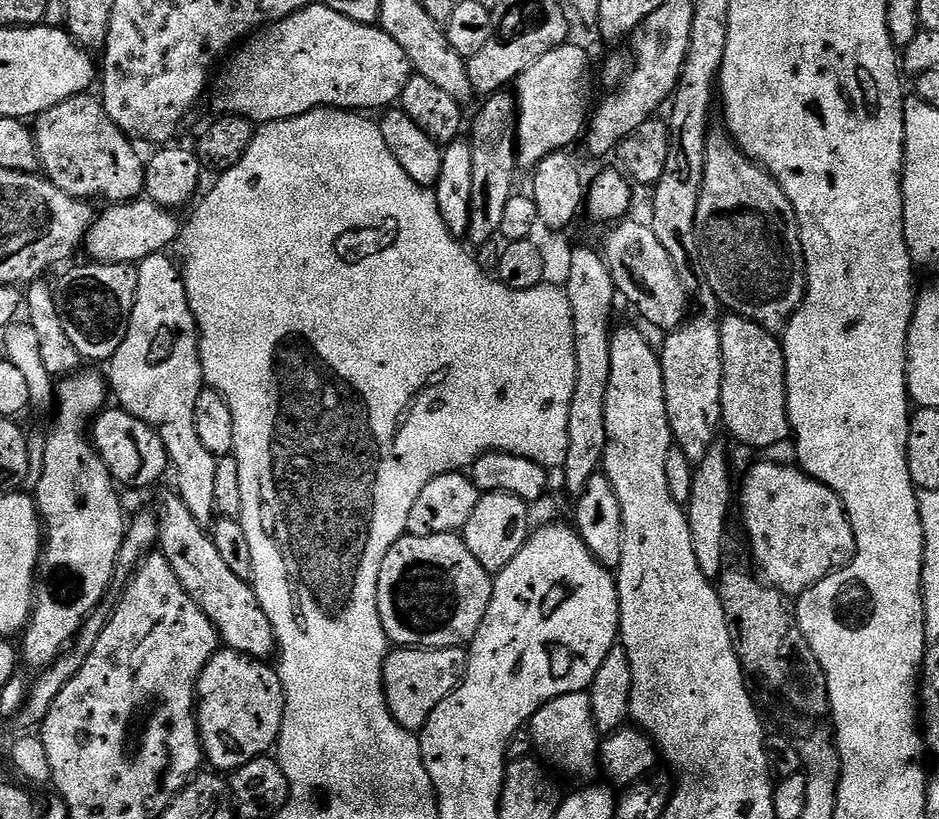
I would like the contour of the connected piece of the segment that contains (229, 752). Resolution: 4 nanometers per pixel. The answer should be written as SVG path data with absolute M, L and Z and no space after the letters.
M217 650L205 665L196 682L196 699L198 701L198 723L200 726L200 746L202 756L216 768L235 770L258 756L271 753L280 739L280 730L284 726L286 701L284 687L275 667L267 668L267 663L244 655L243 652Z

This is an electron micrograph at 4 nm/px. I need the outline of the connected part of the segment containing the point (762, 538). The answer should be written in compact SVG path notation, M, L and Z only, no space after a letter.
M759 463L745 474L744 485L741 486L740 492L738 488L738 512L740 508L740 516L744 519L744 532L748 535L749 542L752 543L752 556L756 559L757 566L764 571L765 575L763 574L763 577L784 593L799 594L806 591L807 588L814 587L822 578L826 578L837 568L842 568L852 561L852 555L856 553L856 535L852 529L852 524L848 520L848 512L844 509L844 501L841 500L840 495L833 488L826 487L821 480L814 479L807 472L791 464Z

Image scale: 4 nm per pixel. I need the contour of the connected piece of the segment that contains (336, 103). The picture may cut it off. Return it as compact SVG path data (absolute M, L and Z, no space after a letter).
M322 2L309 3L301 12L259 29L231 60L228 73L220 80L216 104L225 113L245 116L257 125L301 116L315 108L384 110L399 101L408 79L414 75L406 50L402 50L402 46L398 46L398 42L394 42L394 38L390 38L383 28L354 22L338 14L338 10L330 10Z

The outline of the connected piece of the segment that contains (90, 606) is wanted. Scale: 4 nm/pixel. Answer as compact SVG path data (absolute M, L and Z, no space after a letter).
M80 372L69 375L67 378L61 379L58 384L58 413L60 412L60 421L56 424L56 429L52 432L52 437L42 445L44 454L44 465L42 466L41 480L34 485L34 499L36 507L40 513L42 521L42 551L40 554L40 563L38 565L38 579L34 585L34 595L32 597L32 615L23 629L22 637L24 636L24 652L22 648L22 660L29 664L30 667L36 668L35 670L43 670L65 651L75 641L80 628L83 626L85 620L88 619L89 614L97 608L98 605L105 599L104 596L108 592L108 587L112 584L112 575L115 577L118 572L118 561L120 559L120 551L122 550L122 542L124 541L124 533L126 531L126 516L124 520L124 508L120 505L120 496L116 493L117 485L112 479L112 474L104 464L103 458L100 453L96 451L93 441L84 437L84 419L95 417L97 414L105 411L106 405L104 404L110 400L110 388L104 380L96 372Z

